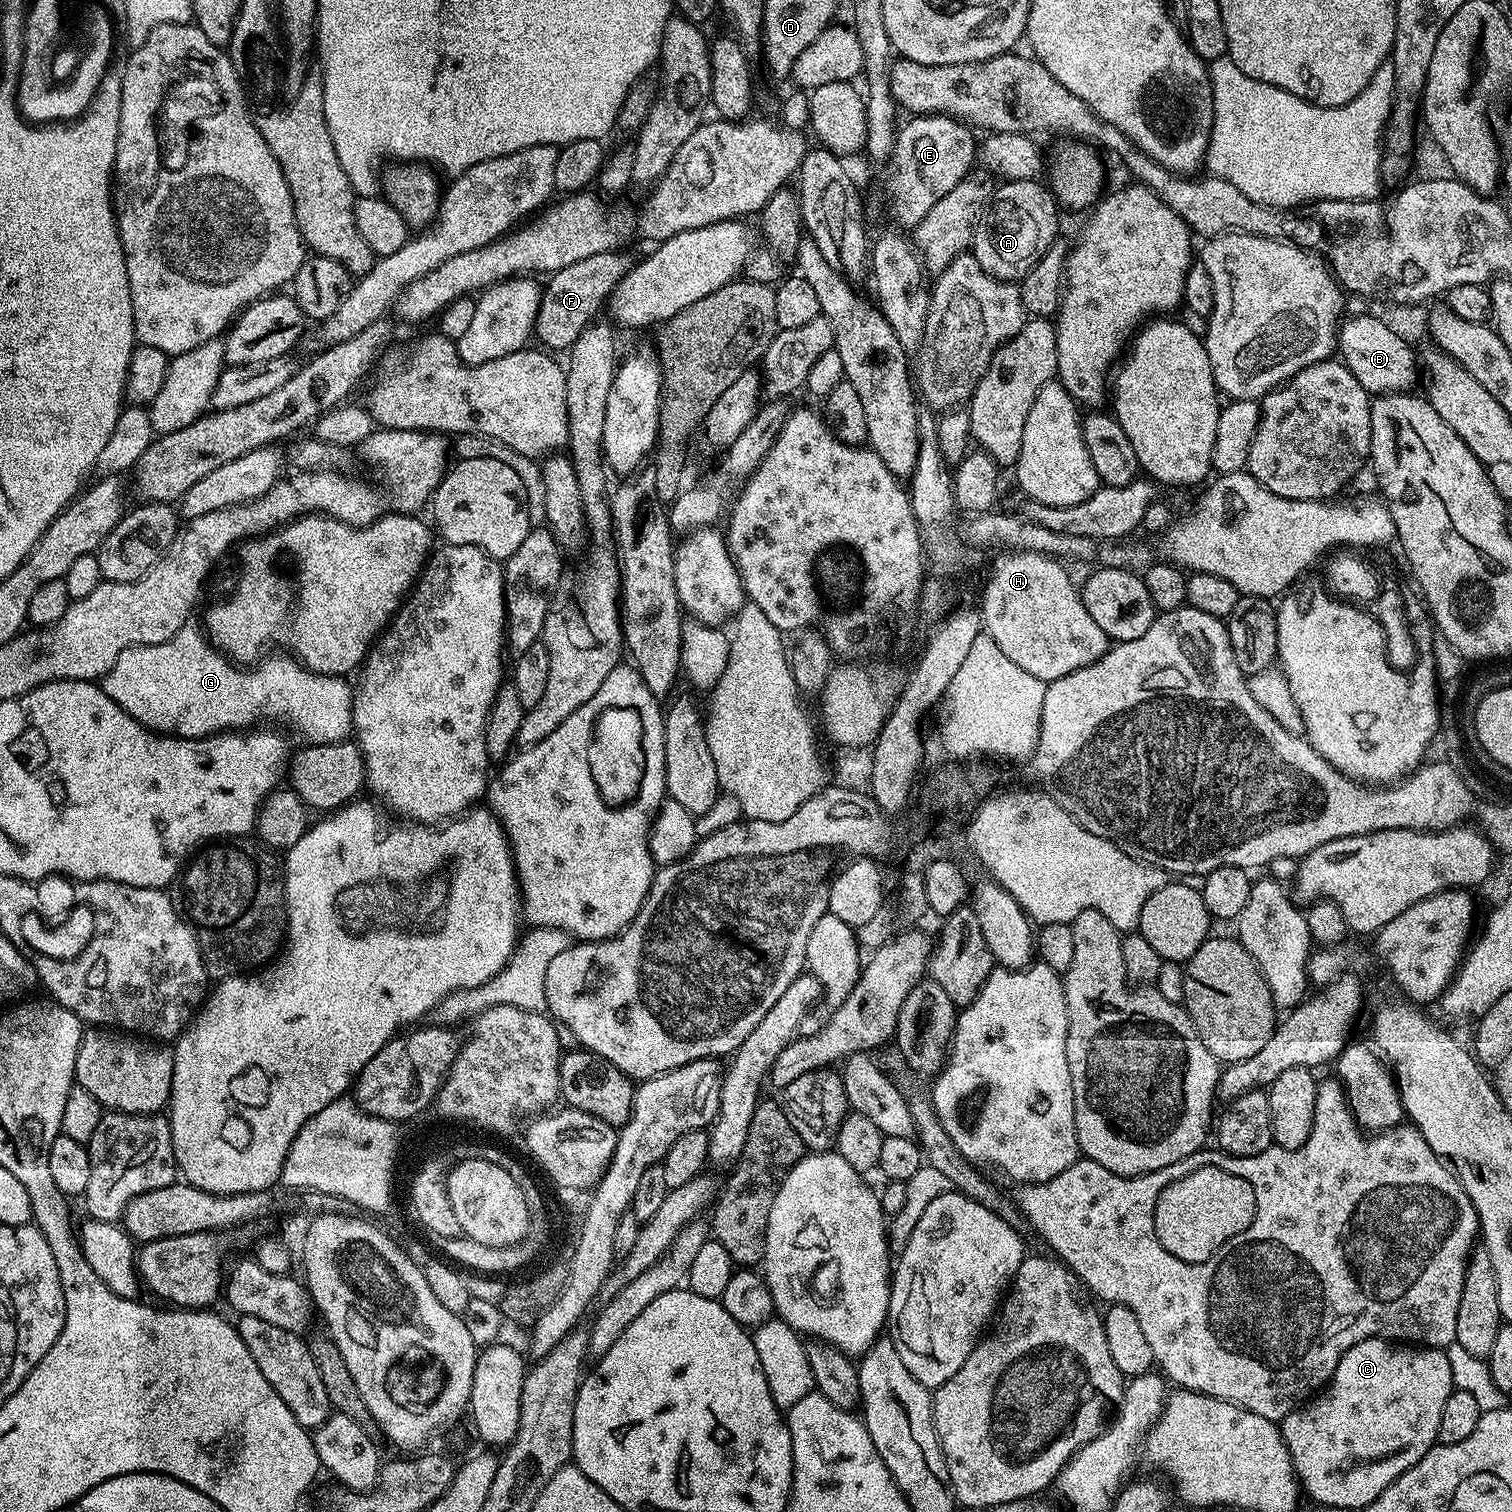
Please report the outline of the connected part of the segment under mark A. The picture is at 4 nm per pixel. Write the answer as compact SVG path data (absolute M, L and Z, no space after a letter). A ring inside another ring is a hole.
M1039 179L1010 180L1001 183L1001 188L997 187L993 191L992 199L984 207L984 213L980 215L980 220L976 223L976 233L972 235L970 249L970 255L978 262L978 266L982 266L982 270L986 270L986 274L999 280L1019 282L1053 247L1056 231L1060 228L1059 214L1061 213L1058 211L1056 197L1043 183L1042 185L1040 183Z

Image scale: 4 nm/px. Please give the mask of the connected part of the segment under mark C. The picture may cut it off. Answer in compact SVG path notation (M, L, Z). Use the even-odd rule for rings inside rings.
M1379 1338L1363 1340L1350 1346L1350 1350L1346 1350L1346 1354L1342 1354L1332 1379L1326 1385L1326 1391L1309 1399L1303 1406L1295 1408L1278 1424L1282 1438L1288 1447L1290 1458L1294 1462L1296 1479L1300 1481L1301 1489L1306 1493L1307 1499L1309 1496L1310 1499L1317 1500L1317 1505L1334 1506L1337 1510L1344 1510L1344 1508L1362 1510L1367 1504L1374 1502L1374 1498L1378 1498L1378 1494L1382 1494L1382 1490L1386 1490L1386 1486L1390 1486L1390 1482L1394 1482L1394 1478L1398 1478L1398 1474L1410 1470L1410 1466L1414 1466L1414 1462L1418 1462L1418 1458L1422 1458L1431 1450L1433 1444L1437 1443L1436 1435L1438 1434L1438 1422L1442 1419L1442 1406L1446 1406L1446 1398L1450 1398L1452 1391L1454 1389L1447 1351L1423 1346L1401 1346L1399 1343Z

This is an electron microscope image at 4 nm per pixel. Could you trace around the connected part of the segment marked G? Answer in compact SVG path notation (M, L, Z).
M189 622L184 625L182 630L178 630L178 634L174 634L174 638L170 638L161 644L139 644L133 648L122 650L118 654L118 658L114 662L114 666L102 678L102 687L104 693L110 698L114 698L114 702L118 702L118 706L122 706L122 710L126 710L126 714L130 714L140 723L143 728L151 728L153 732L161 734L171 734L173 736L182 736L185 740L199 740L202 736L215 736L217 732L231 732L233 730L248 730L253 726L259 725L261 722L272 722L268 720L277 720L280 724L289 724L294 731L300 736L305 736L308 744L329 744L330 742L338 742L339 740L347 740L353 735L352 726L352 698L354 695L353 685L343 676L323 676L317 672L312 672L305 668L299 660L288 654L272 654L267 658L261 659L259 663L252 667L237 666L233 661L229 660L224 653L213 648L212 643L208 640L207 635L199 627L195 628L195 623Z

